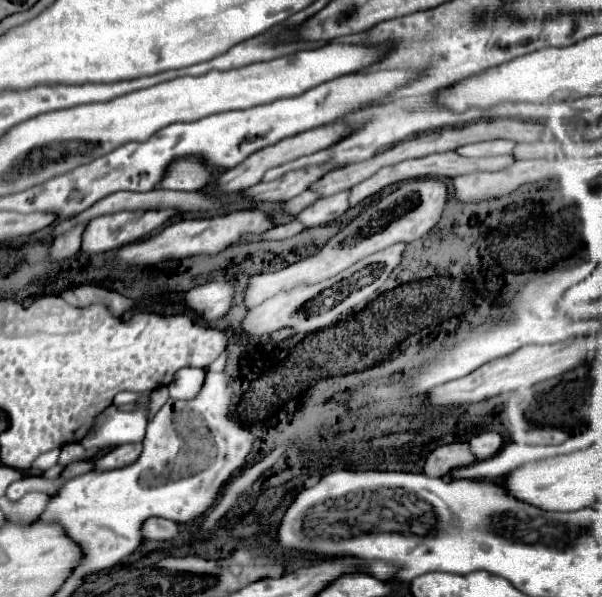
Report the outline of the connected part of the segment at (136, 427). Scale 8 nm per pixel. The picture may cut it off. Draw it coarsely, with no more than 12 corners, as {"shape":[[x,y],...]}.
{"shape":[[103,409],[85,449],[113,449],[143,441],[145,409]]}

